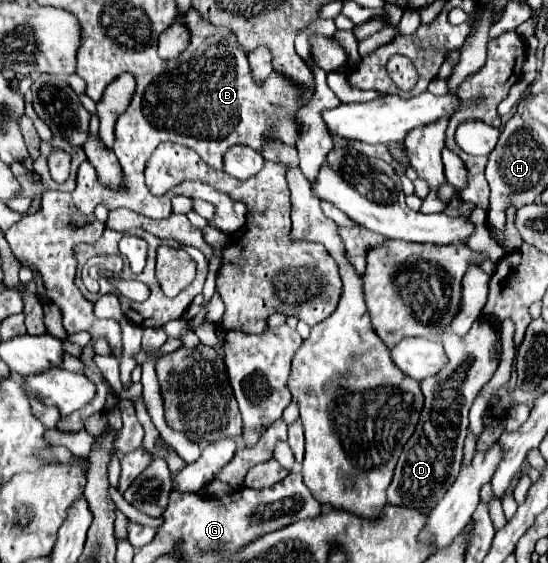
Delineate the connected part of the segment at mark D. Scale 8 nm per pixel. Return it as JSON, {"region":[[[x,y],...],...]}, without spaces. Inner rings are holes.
{"region":[[[485,316],[475,320],[463,338],[447,330],[441,334],[441,342],[449,364],[437,376],[425,378],[421,382],[421,390],[425,394],[423,414],[415,434],[409,438],[399,456],[393,482],[387,488],[387,500],[397,506],[419,506],[431,510],[451,488],[459,476],[459,466],[463,460],[463,440],[469,426],[469,408],[479,390],[493,378],[501,360],[499,328],[493,328]]]}

